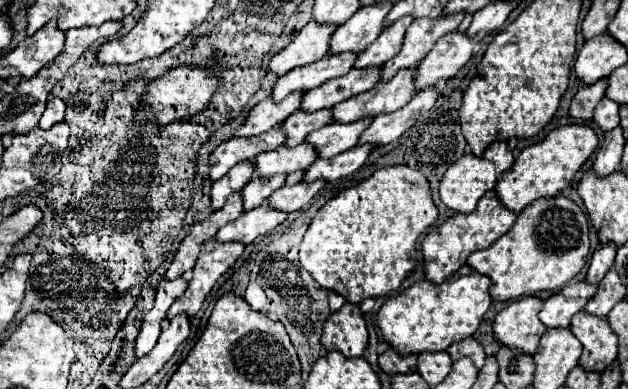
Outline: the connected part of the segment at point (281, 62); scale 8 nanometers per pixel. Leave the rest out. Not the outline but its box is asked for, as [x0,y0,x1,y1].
[269,20,333,76]

